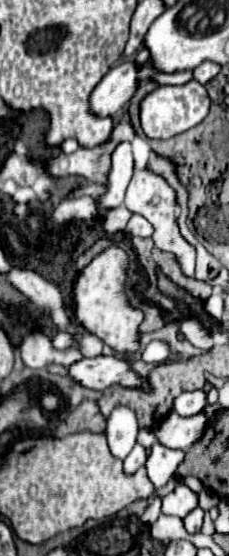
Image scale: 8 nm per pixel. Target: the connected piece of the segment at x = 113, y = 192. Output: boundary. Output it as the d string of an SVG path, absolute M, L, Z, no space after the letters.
M122 141L110 155L110 171L106 175L106 191L96 199L96 203L104 209L112 209L124 203L124 191L130 183L134 157L132 157L132 143Z

